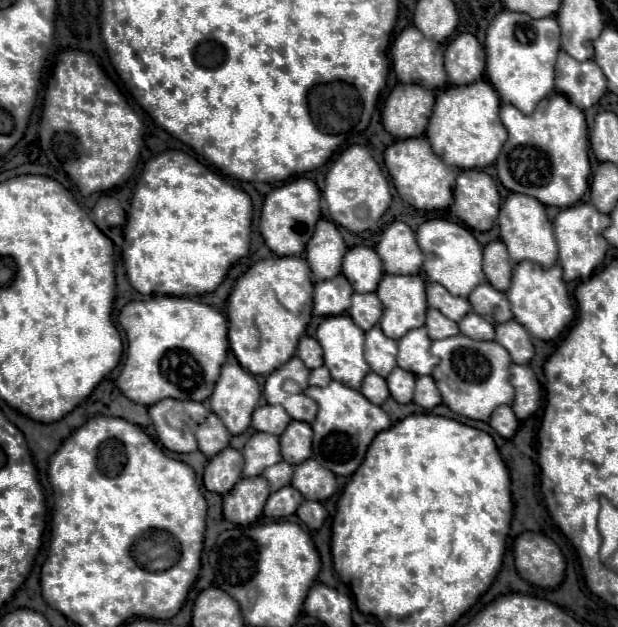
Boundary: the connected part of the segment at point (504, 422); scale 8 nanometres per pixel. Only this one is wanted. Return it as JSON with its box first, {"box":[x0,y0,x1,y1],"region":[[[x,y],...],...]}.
{"box":[489,406,519,438],"region":[[[499,406],[499,408],[493,412],[493,416],[491,416],[491,420],[489,420],[489,426],[491,426],[499,436],[511,438],[511,436],[515,434],[517,426],[519,426],[519,420],[517,420],[517,416],[513,414],[511,406]]]}

